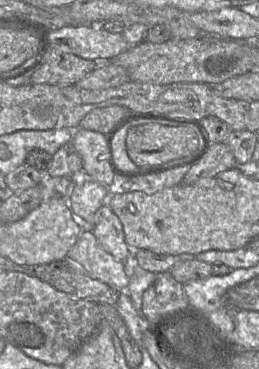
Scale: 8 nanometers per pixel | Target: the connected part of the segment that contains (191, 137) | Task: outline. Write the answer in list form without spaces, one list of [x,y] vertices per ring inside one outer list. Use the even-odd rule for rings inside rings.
[[[145,123],[132,126],[126,137],[126,151],[129,158],[137,166],[141,167],[140,172],[165,170],[167,167],[180,166],[181,164],[191,163],[191,160],[203,149],[203,138],[197,127],[191,124],[168,126],[158,123]]]

